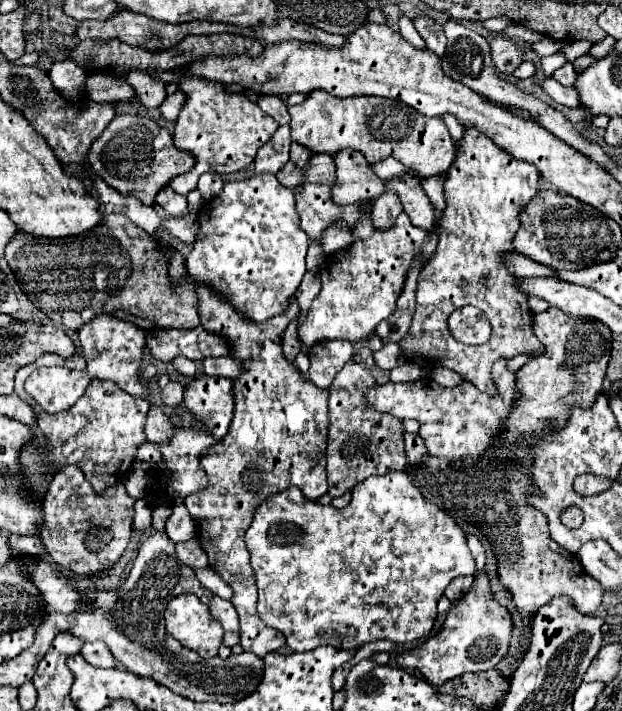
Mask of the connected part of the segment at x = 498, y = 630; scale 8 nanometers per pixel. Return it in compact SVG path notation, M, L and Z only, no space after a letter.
M486 572L474 576L474 584L466 596L456 600L446 614L438 634L426 638L414 648L400 652L396 656L398 666L414 668L426 678L432 686L442 686L448 680L454 680L466 672L482 672L496 668L498 662L508 656L510 640L514 632L514 620L506 606L494 600L490 590L490 578Z

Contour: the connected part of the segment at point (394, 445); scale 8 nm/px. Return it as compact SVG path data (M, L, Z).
M358 360L348 362L342 368L342 372L338 372L338 376L330 386L330 400L328 400L330 434L328 434L326 470L328 470L328 486L330 486L328 494L332 498L338 498L344 492L352 490L368 476L404 470L408 466L402 420L382 412L368 412L370 406L366 404L364 394L374 386L376 386L376 378Z

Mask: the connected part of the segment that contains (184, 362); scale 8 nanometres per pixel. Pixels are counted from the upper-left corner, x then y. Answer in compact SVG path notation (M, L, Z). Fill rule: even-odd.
M176 356L176 358L172 360L172 366L174 366L176 372L180 372L180 374L184 374L184 376L188 376L188 378L194 376L194 372L196 372L194 362L188 360L188 358L184 358L184 356Z

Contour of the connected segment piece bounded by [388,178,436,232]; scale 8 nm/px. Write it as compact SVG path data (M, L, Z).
M406 178L406 180L390 180L388 182L390 190L396 190L400 196L400 202L404 206L404 212L410 216L410 222L426 232L434 232L436 230L436 214L434 208L426 196L426 192L422 192L420 180L416 178Z

